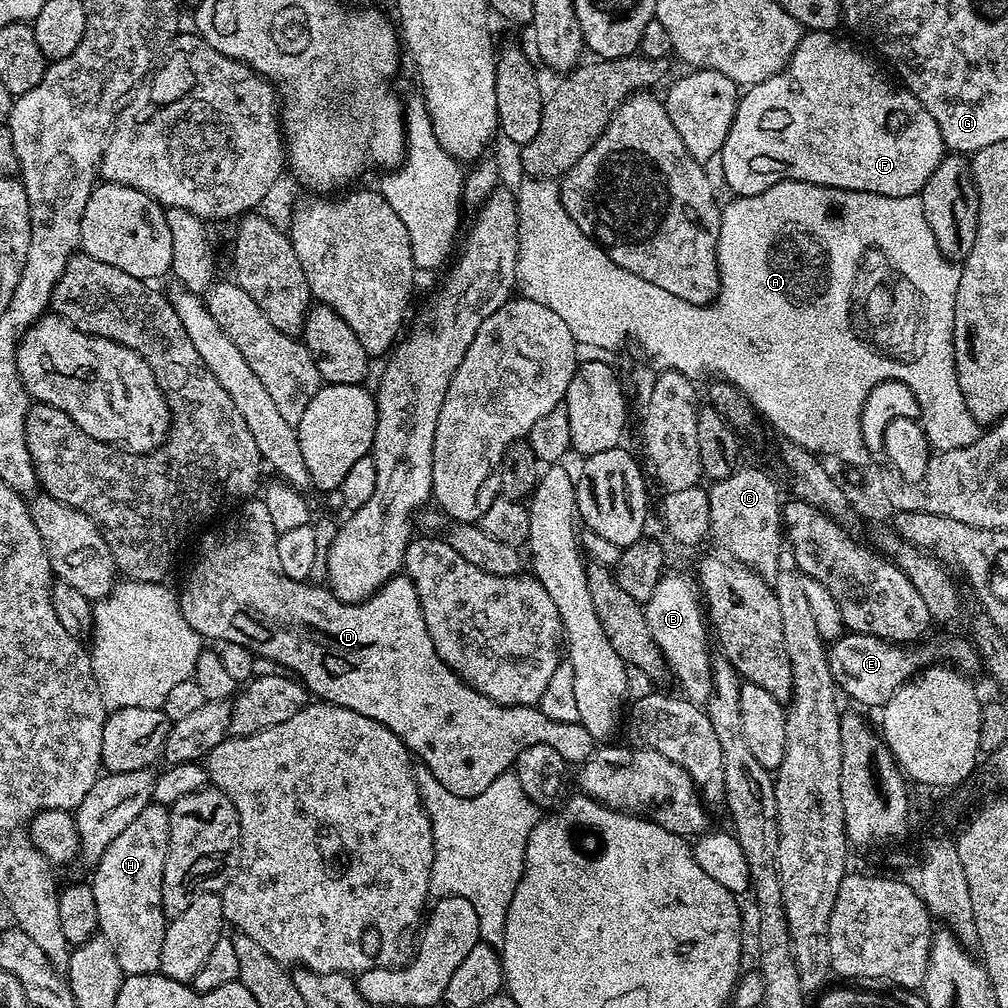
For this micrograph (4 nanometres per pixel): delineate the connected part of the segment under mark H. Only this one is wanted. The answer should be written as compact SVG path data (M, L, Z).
M149 803L138 814L134 821L106 846L105 852L91 869L90 885L93 890L95 905L98 908L99 935L106 938L106 942L114 950L114 958L118 958L118 966L126 974L137 971L136 965L136 924L145 924L152 928L156 920L165 919L162 906L162 870L165 869L166 854L169 846L169 814L170 810L163 804Z

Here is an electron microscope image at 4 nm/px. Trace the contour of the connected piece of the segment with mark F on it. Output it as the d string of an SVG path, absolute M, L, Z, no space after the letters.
M805 31L800 37L794 54L788 59L788 65L778 74L766 78L766 82L758 82L747 89L748 92L739 97L734 114L734 122L730 126L730 134L726 134L726 142L718 157L720 172L724 180L733 188L736 196L753 196L770 186L777 180L801 180L827 188L850 189L852 192L873 192L879 196L914 196L924 188L924 183L934 174L934 170L946 155L944 139L938 130L938 122L930 118L930 110L914 98L914 94L903 86L891 84L854 45L832 32Z

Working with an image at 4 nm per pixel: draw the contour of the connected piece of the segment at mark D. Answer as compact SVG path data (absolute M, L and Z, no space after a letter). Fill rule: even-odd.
M248 498L240 506L241 508L236 512L236 517L225 528L220 528L217 532L208 532L201 538L200 549L196 552L196 561L193 562L192 569L189 570L188 577L184 580L184 585L178 588L180 609L186 622L190 622L192 629L205 641L228 641L246 646L259 659L271 660L273 665L283 666L289 673L295 674L303 682L309 693L313 697L319 698L323 703L337 704L343 708L354 710L371 720L377 720L379 724L389 728L408 747L413 757L423 767L428 768L430 774L434 774L434 778L438 778L438 782L442 782L442 786L446 786L446 790L451 792L461 794L484 792L486 786L490 786L490 782L494 782L494 778L498 778L515 765L518 754L522 754L522 750L526 750L526 746L546 744L553 739L554 721L546 718L546 714L542 714L539 707L526 704L499 704L488 698L486 694L471 688L455 670L446 666L446 662L442 660L438 650L434 648L434 642L430 638L430 630L426 630L426 618L422 618L422 606L418 602L418 590L407 575L397 574L392 579L387 580L373 596L359 600L357 604L348 604L345 600L339 600L331 588L327 586L319 588L318 585L312 584L313 582L286 578L286 574L282 574L282 566L278 562L278 533L273 523L270 522L269 511L264 505L263 499Z

